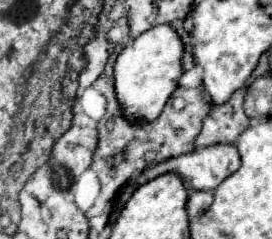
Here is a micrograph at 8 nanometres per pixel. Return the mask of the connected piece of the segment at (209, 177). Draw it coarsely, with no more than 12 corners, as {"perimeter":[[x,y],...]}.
{"perimeter":[[213,145],[157,163],[123,185],[119,215],[137,185],[177,173],[191,189],[213,191],[237,167],[235,145]]}

